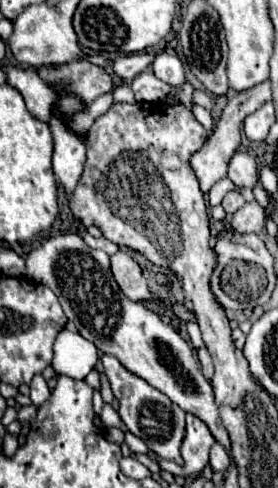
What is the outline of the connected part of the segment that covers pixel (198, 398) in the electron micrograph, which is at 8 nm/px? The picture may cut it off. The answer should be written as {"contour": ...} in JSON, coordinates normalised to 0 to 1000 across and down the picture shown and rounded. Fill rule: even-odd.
{"contour":[[[212,480],[162,492],[147,504],[112,508],[90,520],[90,537],[97,566],[176,586],[205,602],[234,648],[270,660],[299,693],[335,701],[363,725],[414,730],[471,766],[579,799],[665,844],[723,857],[752,873],[766,898],[809,914],[809,922],[831,918],[824,889],[802,877],[781,828],[766,824],[766,795],[730,775],[716,742],[694,734],[694,713],[558,639],[529,635],[514,619],[471,619],[428,594],[378,516],[320,508],[284,480]]]}

